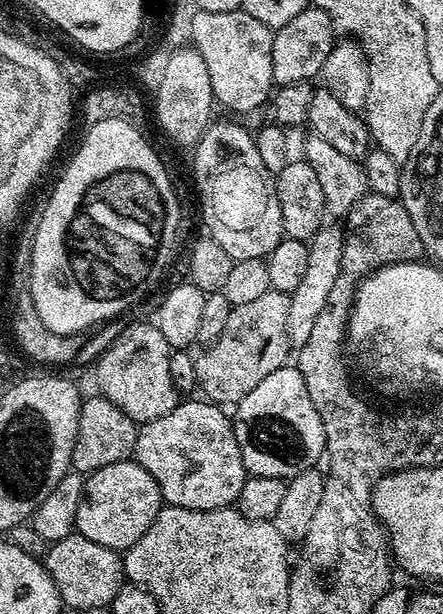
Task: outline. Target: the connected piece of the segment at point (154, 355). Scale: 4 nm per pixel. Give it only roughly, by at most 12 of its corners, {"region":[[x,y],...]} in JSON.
{"region":[[130,322],[96,390],[139,425],[171,413],[170,348]]}

